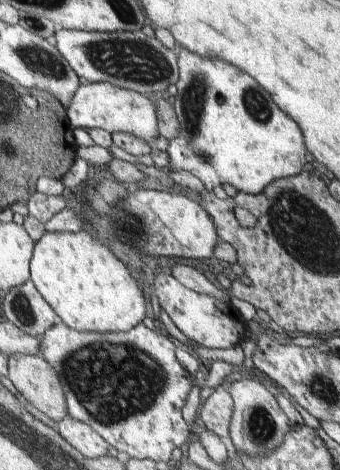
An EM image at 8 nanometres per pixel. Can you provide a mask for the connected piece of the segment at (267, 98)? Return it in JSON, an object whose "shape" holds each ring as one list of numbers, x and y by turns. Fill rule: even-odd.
{"shape":[[182,48,180,80,176,87,175,108,182,128,176,138,169,139,169,169,186,170,193,174,201,180,205,190,211,191,216,186,230,184,238,191,244,190,252,195,262,194,275,180,301,174,304,164,308,163,308,150,304,146,300,126,274,104,272,96,264,92,264,88,260,88,260,84,252,76,248,76,246,72,242,74,240,68,234,68,232,64,222,60,200,58]]}

